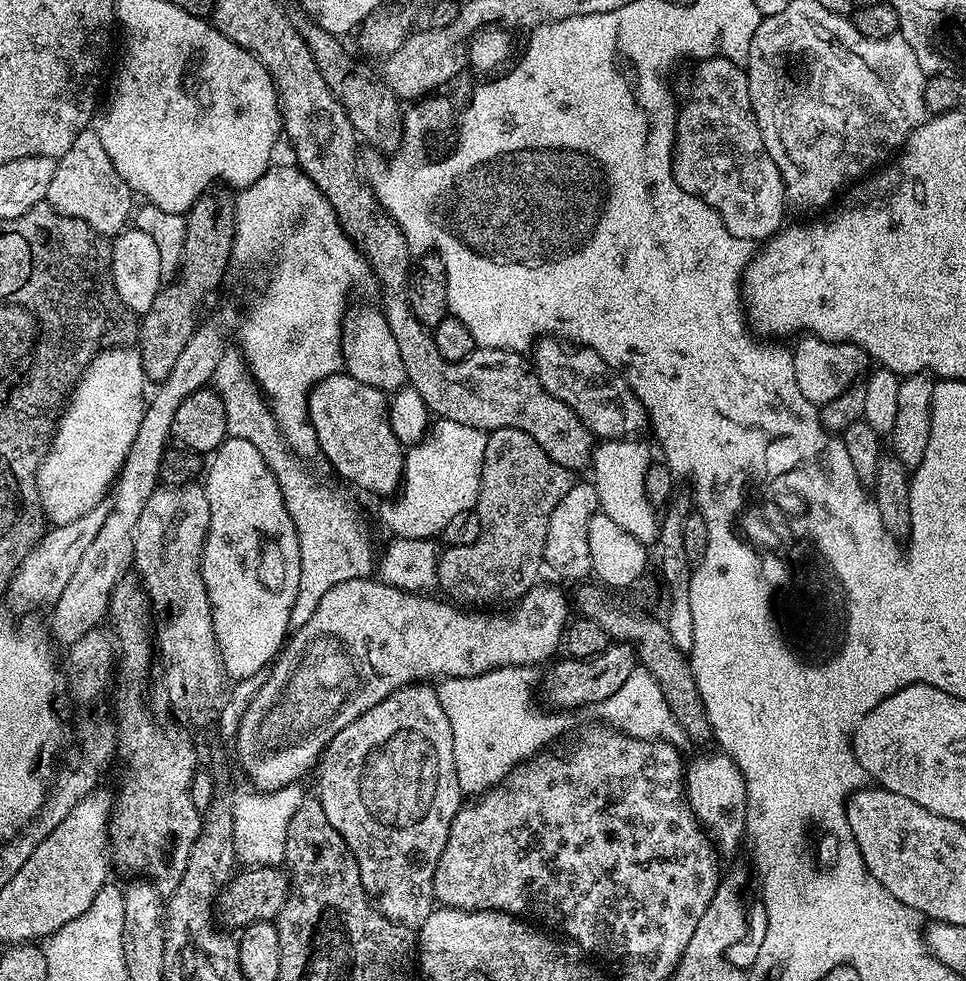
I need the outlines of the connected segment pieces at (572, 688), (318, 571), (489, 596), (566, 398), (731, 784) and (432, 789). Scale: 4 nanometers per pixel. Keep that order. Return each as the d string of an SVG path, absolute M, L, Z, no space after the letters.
M627 642L609 643L605 652L589 660L563 659L557 659L551 665L553 668L545 676L543 673L542 676L544 696L548 699L547 707L552 710L588 708L591 704L596 704L596 706L603 705L604 700L610 698L610 694L616 693L626 682L626 678L630 678L630 670L638 667L636 650Z
M224 351L218 359L218 366L214 367L210 384L222 398L222 406L226 406L228 436L246 438L246 442L251 442L258 454L262 454L270 474L274 474L274 482L278 482L282 502L293 519L301 554L301 578L294 606L291 607L289 625L300 627L310 620L322 596L334 590L334 586L373 575L374 558L372 562L372 544L368 541L368 532L359 514L334 489L316 480L315 474L304 465L307 463L288 449L281 421L274 418L254 378L252 366L244 361L243 352Z
M499 428L498 430L487 433L487 435L486 452L482 460L481 488L478 490L477 502L474 509L478 514L478 522L480 523L478 538L474 538L474 542L470 542L470 546L445 547L439 553L436 561L436 583L439 591L444 591L445 593L441 593L449 601L455 602L460 606L504 606L507 605L504 604L507 600L509 602L520 600L534 587L537 581L541 579L540 568L542 572L544 547L546 546L546 526L550 526L550 514L554 514L554 506L558 506L558 502L562 502L562 498L566 498L566 490L570 490L574 483L574 477L572 477L574 476L573 469L554 462L554 458L550 458L550 454L546 454L546 450L542 450L542 446L538 446L538 442L534 442L534 438L530 438L530 434L526 434L517 428Z
M541 337L533 347L533 354L533 371L541 386L552 397L570 406L595 437L625 439L647 429L650 421L645 407L627 380L614 373L605 362L604 356L594 349L564 343L559 337Z
M723 752L702 754L691 760L685 767L685 799L692 808L696 819L708 833L712 842L721 852L732 852L744 839L747 828L747 781L741 776L732 759Z
M411 684L392 692L382 702L378 702L370 710L366 710L346 730L342 730L335 736L324 755L318 761L318 773L320 772L320 789L318 795L322 802L322 810L326 810L326 818L338 834L346 842L348 849L354 854L358 862L358 870L362 874L362 886L372 897L372 903L387 920L398 922L407 928L418 930L423 926L434 911L435 900L433 898L434 872L437 869L438 860L442 850L446 846L446 838L449 837L450 826L457 816L457 810L463 805L464 793L458 786L457 771L454 767L454 740L450 729L450 722L447 721L435 689L428 684Z

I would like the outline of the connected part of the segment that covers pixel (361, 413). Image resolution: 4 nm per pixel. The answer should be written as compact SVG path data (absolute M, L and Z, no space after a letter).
M347 374L328 376L319 380L308 393L308 419L312 422L323 459L328 459L336 467L336 472L342 479L373 492L379 498L391 497L401 487L406 448L388 421L388 400L385 393L379 392L374 386L366 386L366 382L358 382L358 378Z

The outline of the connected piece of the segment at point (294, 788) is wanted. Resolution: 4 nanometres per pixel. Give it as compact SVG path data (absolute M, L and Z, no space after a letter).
M299 783L287 784L273 792L247 790L232 801L232 846L241 865L253 868L275 868L284 864L286 829L302 806L305 789Z

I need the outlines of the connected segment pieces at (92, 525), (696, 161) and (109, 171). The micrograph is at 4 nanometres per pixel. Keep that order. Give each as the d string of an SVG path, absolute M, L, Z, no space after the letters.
M105 502L94 506L94 510L86 510L86 514L82 514L82 518L74 518L74 522L49 527L44 537L18 566L14 578L8 583L6 599L20 612L32 612L35 608L51 609L52 605L58 602L67 582L73 577L82 554L89 549L90 542L94 542L98 530L105 525L106 516L111 510L111 503Z
M724 56L701 60L693 68L696 69L688 84L688 97L682 100L676 114L674 178L682 190L714 209L734 238L766 241L785 223L784 183L778 166L764 149L750 106L747 71Z
M95 130L78 134L78 138L74 138L74 146L70 146L70 150L56 160L54 178L50 178L46 200L63 216L86 222L86 226L105 238L120 235L134 212L132 187L121 178L118 170L114 170L114 162L110 162Z

